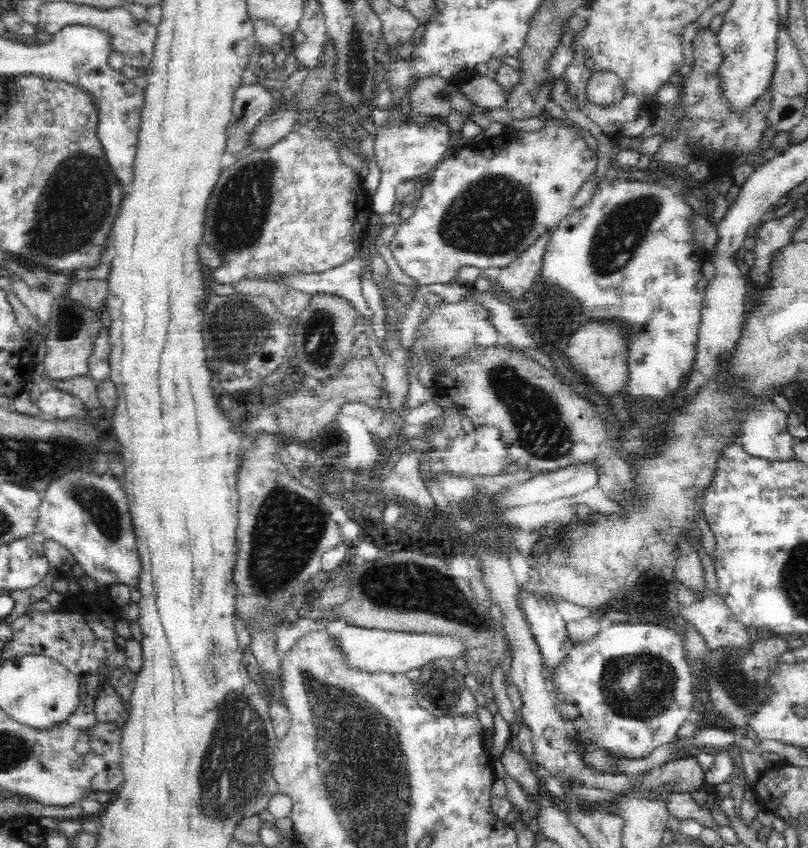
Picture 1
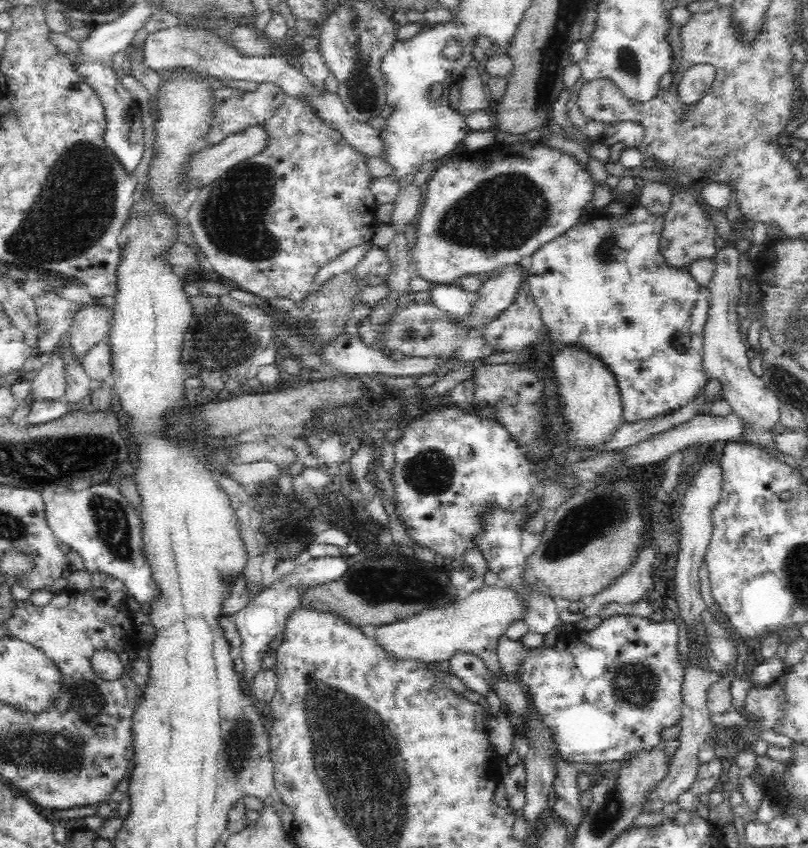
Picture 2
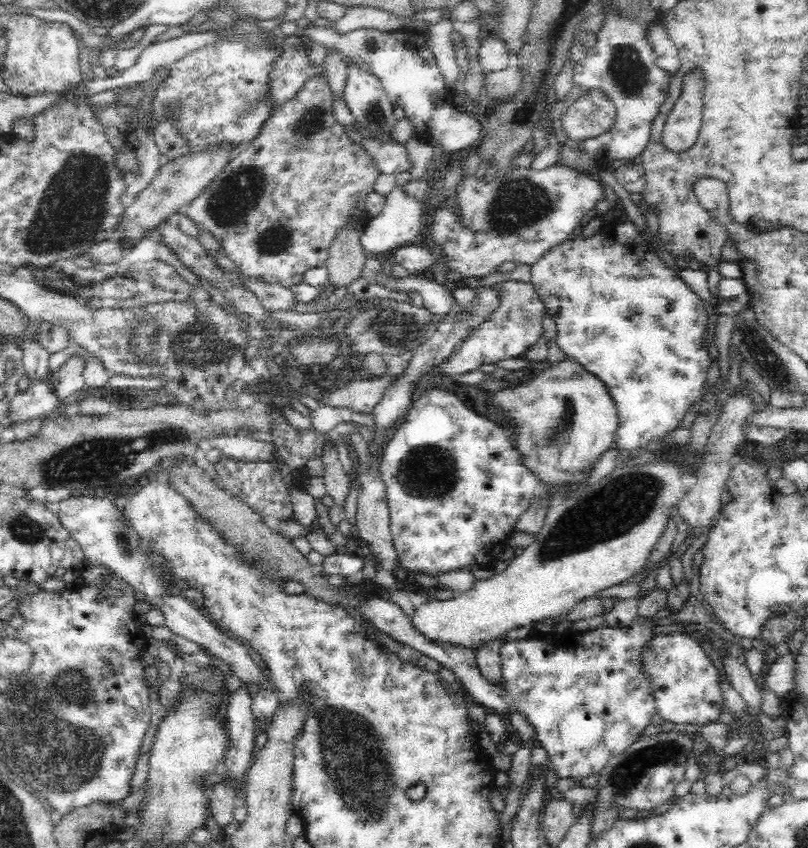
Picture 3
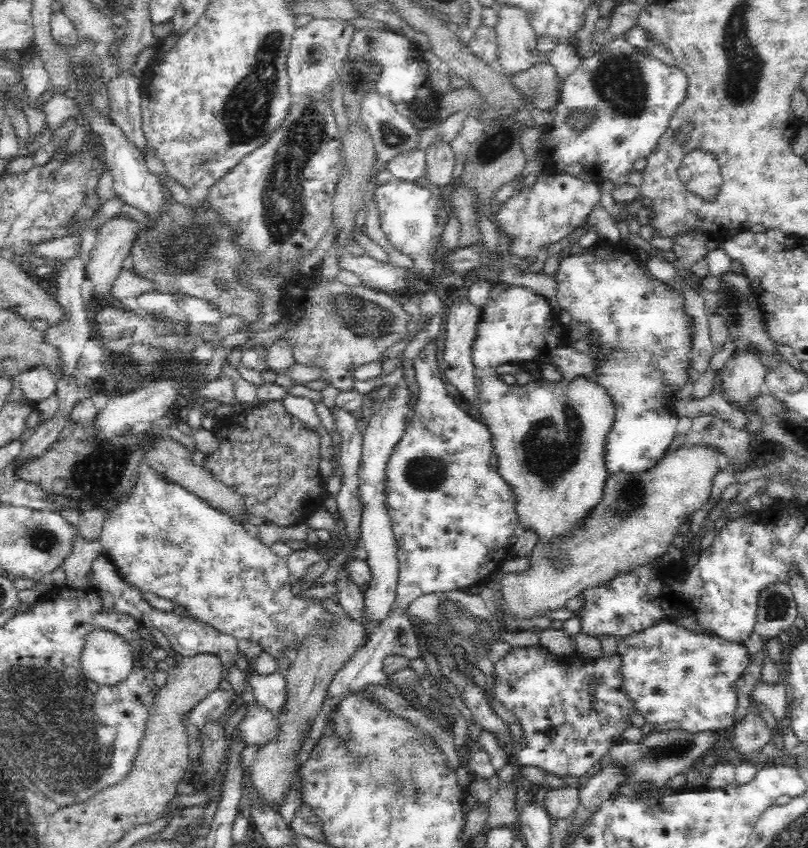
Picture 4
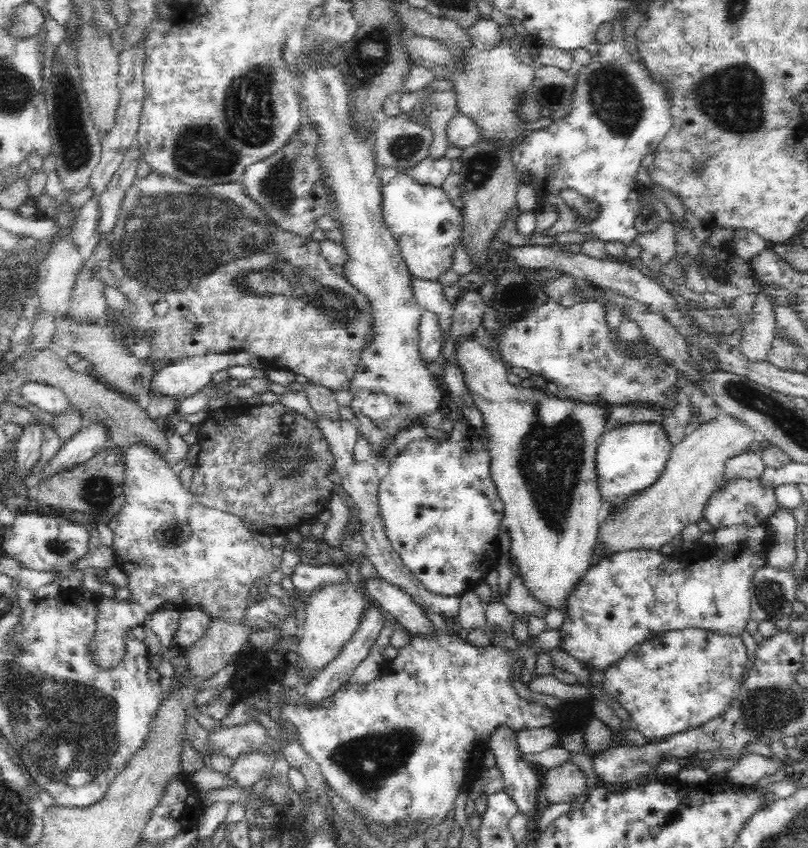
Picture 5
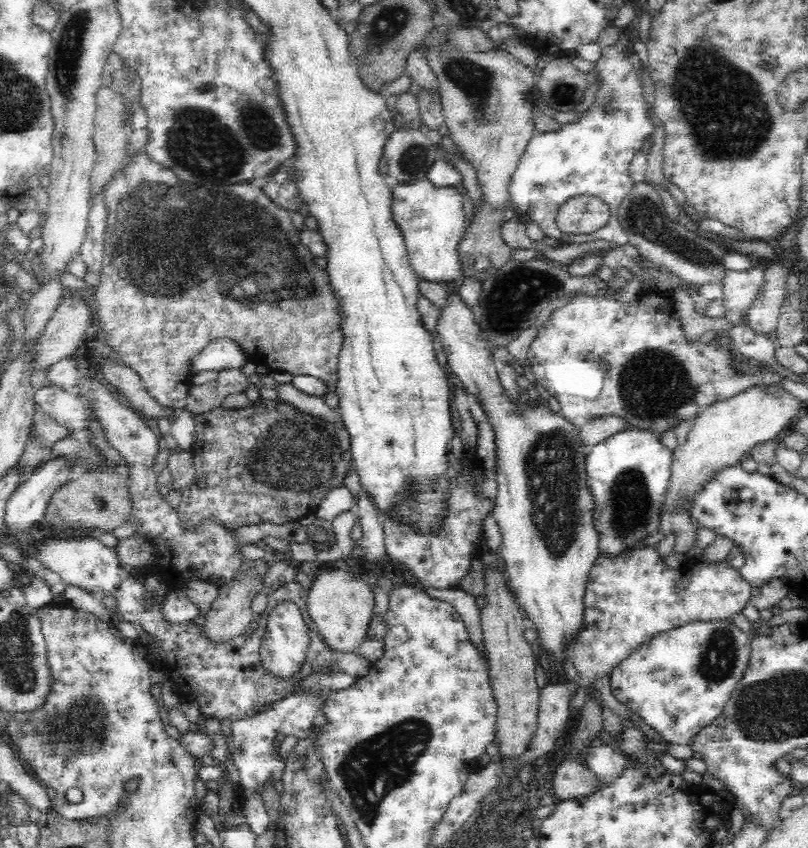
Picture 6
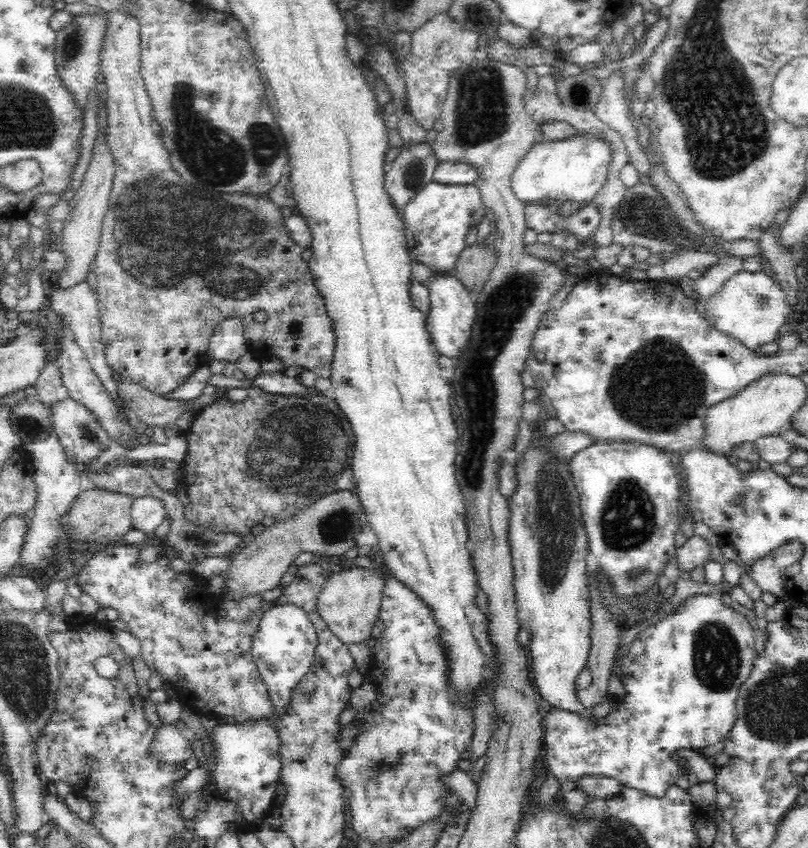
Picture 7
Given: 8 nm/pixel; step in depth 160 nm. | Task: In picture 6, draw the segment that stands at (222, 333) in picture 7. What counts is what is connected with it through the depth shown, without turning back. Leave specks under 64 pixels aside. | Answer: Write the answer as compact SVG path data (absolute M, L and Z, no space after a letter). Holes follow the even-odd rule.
M228 338L214 340L209 343L189 363L189 378L191 380L204 371L216 371L217 373L228 368L240 368L248 362L247 355L239 344L235 344Z

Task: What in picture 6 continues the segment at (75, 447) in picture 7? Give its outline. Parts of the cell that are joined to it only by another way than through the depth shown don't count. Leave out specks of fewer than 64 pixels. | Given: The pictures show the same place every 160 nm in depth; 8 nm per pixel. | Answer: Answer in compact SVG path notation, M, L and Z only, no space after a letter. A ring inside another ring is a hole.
M54 384L42 386L35 391L36 404L50 416L58 425L72 430L72 436L77 431L86 433L87 409L83 399L77 393L69 393L66 389Z

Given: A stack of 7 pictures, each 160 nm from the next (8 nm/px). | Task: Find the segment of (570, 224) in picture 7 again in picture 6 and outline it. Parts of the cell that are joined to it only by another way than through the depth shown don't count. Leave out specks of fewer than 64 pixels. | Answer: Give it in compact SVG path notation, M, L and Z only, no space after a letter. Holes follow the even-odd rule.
M613 45L601 48L600 52L600 57L592 66L592 70L595 70L601 80L598 82L598 91L594 94L593 103L578 116L578 120L564 124L558 130L537 133L532 136L522 152L508 184L508 193L511 202L517 208L518 220L525 224L538 224L544 236L556 238L562 244L580 244L595 240L605 240L616 243L618 246L629 243L628 233L621 227L619 221L619 206L635 185L629 173L629 164L641 152L644 144L651 142L651 136L655 129L652 118L647 115L647 105L642 95L640 76L638 76L639 70L633 66L629 59L630 51ZM578 195L595 196L609 207L610 218L600 230L590 234L573 235L564 229L562 224L564 208Z

